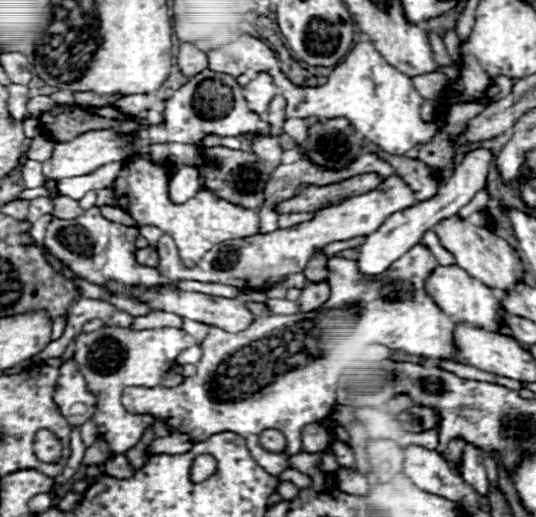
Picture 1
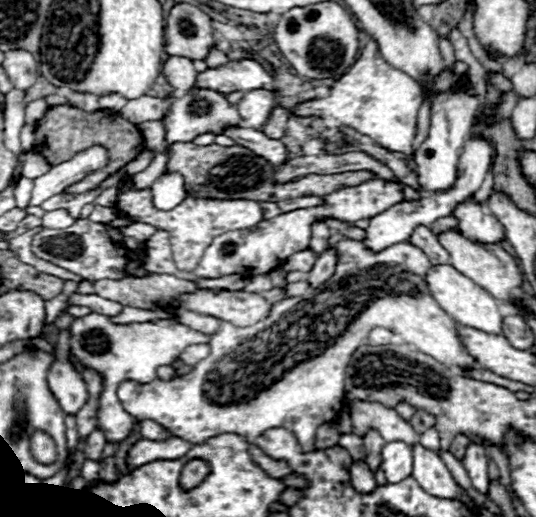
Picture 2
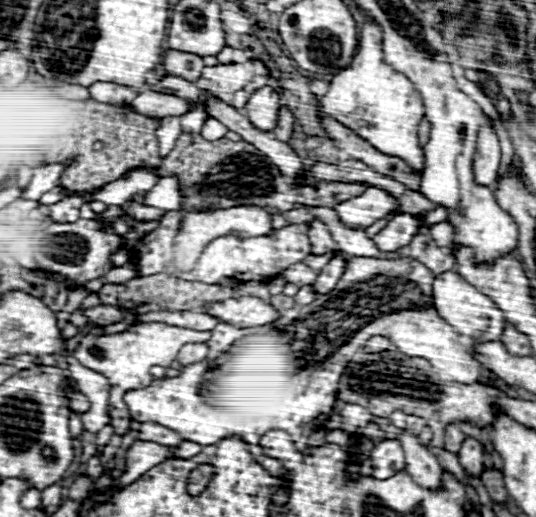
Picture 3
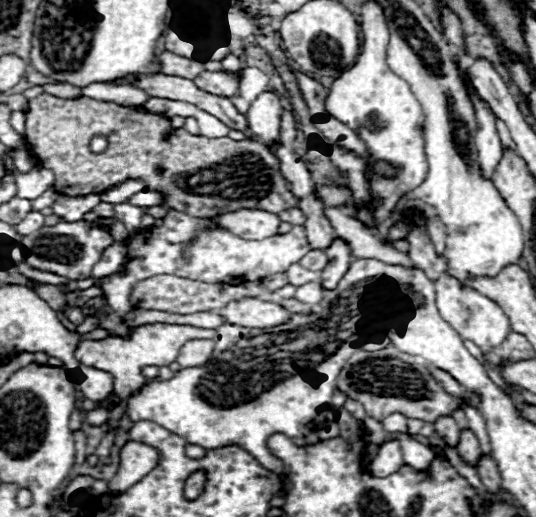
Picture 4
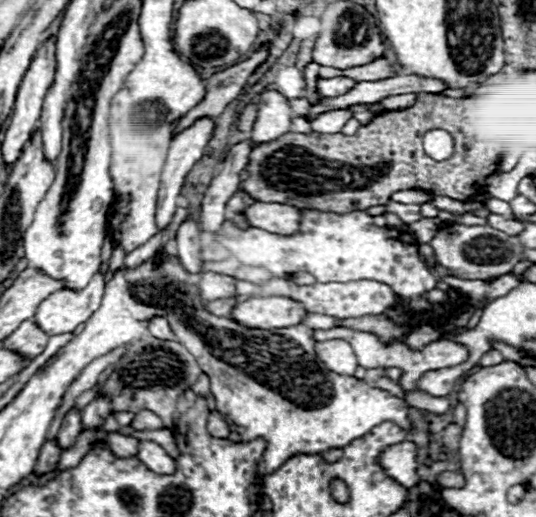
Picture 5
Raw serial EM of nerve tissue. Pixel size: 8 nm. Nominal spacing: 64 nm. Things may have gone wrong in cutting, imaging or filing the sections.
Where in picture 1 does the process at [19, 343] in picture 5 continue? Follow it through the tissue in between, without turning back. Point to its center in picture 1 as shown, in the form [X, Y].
[526, 334]

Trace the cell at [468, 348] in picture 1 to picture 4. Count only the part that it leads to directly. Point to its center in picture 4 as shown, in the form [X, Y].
[533, 376]

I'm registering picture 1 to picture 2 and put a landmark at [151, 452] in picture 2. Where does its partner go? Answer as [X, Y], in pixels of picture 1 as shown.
[158, 450]

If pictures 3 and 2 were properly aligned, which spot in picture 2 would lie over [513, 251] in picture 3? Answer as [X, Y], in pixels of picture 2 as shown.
[509, 250]

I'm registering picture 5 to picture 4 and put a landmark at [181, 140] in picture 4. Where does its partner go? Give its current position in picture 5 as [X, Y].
[361, 139]

